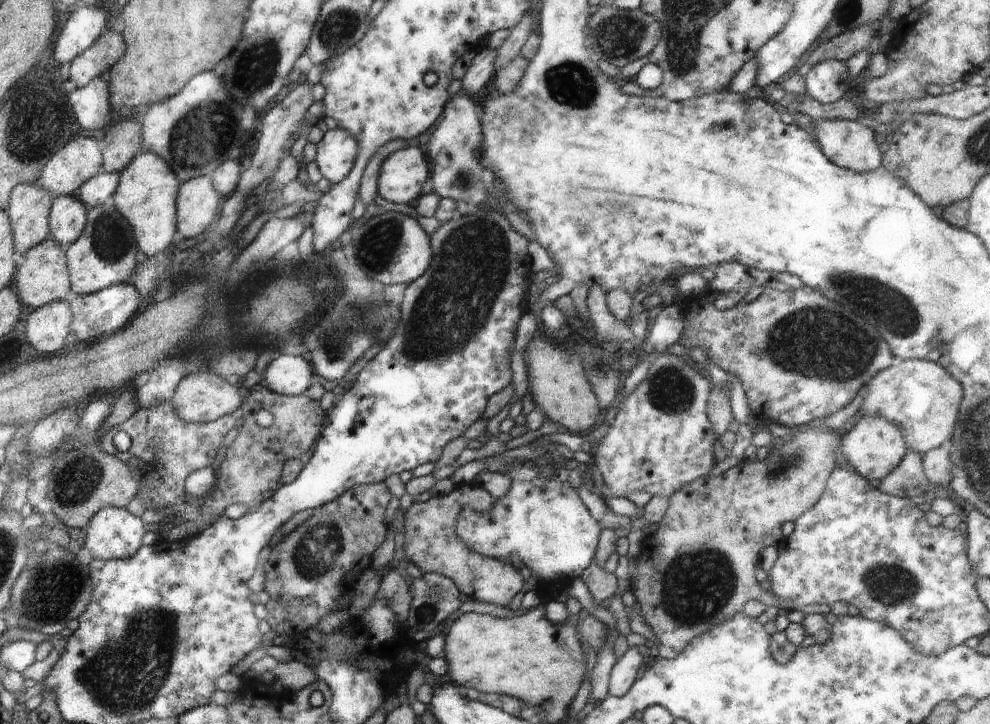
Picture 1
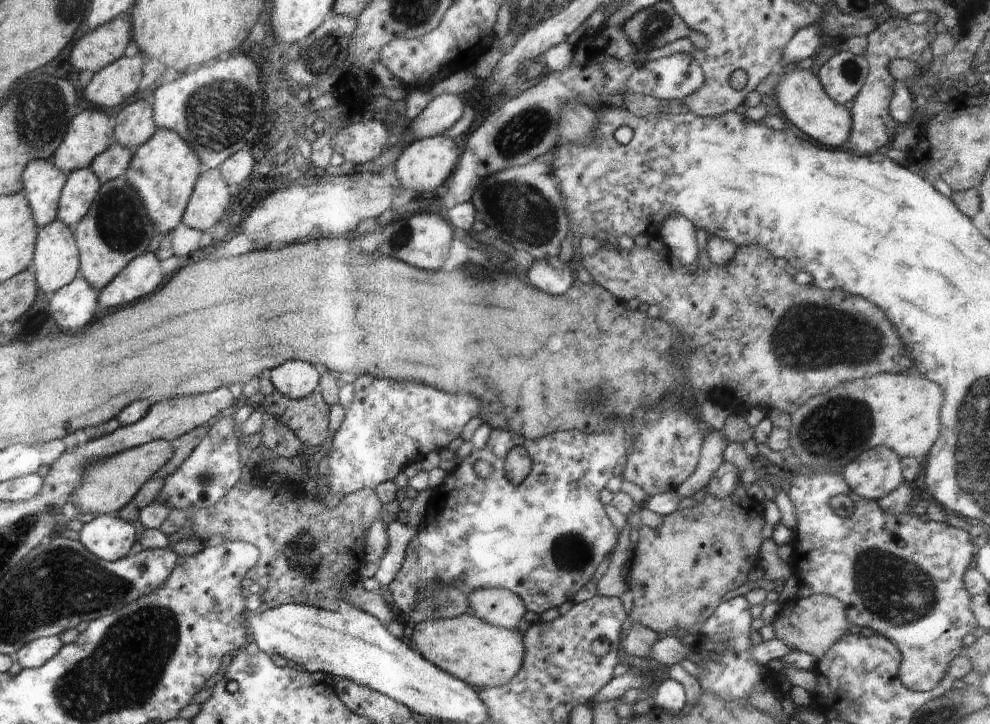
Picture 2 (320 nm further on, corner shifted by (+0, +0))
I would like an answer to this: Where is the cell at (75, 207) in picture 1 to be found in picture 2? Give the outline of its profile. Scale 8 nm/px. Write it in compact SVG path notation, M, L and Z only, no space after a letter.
M90 166L73 170L63 190L59 217L64 224L79 223L98 195L98 176Z

